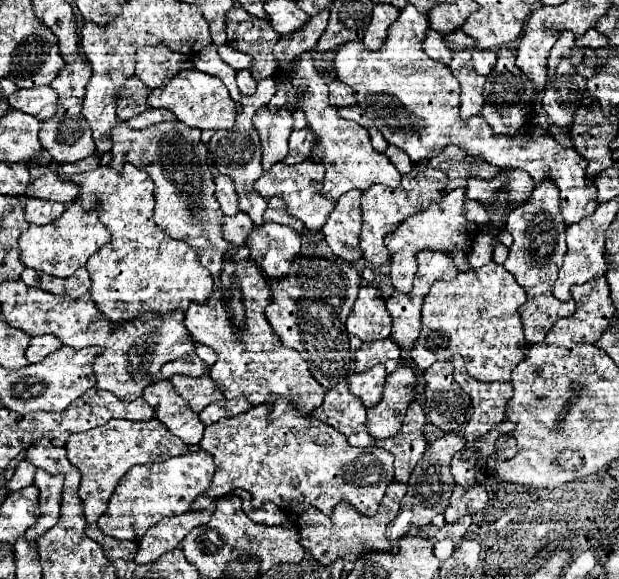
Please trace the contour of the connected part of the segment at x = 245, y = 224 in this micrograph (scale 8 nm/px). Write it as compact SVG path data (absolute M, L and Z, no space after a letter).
M237 212L235 216L225 216L223 218L223 238L231 242L233 246L243 246L243 240L251 232L251 218L245 212Z

